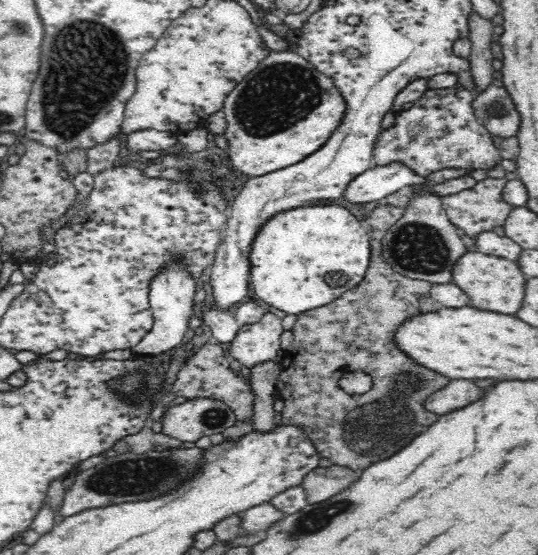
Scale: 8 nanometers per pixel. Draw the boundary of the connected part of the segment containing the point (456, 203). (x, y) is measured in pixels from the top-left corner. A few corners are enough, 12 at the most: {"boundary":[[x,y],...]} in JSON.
{"boundary":[[505,177],[443,196],[451,223],[473,239],[502,227],[515,208]]}

